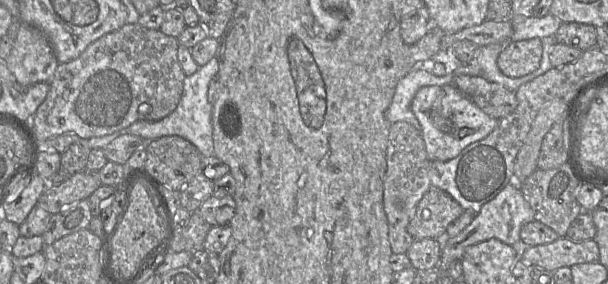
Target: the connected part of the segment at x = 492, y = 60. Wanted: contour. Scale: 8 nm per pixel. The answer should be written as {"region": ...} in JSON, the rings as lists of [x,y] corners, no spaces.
{"region":[[[502,44],[479,46],[474,59],[469,63],[469,65],[467,67],[458,68],[451,74],[482,77],[515,92],[521,85],[553,68],[550,62],[550,54],[554,45],[551,45],[550,52],[544,51],[542,53],[540,66],[536,71],[520,78],[507,77],[500,71],[497,64],[498,56],[503,50],[503,47],[504,45]]]}

